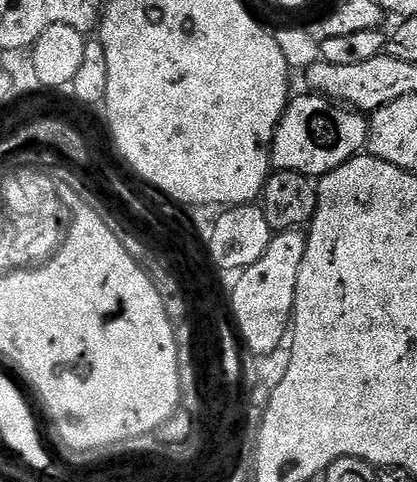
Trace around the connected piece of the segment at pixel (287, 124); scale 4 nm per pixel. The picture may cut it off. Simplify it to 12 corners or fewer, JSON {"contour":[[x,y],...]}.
{"contour":[[311,91],[272,136],[273,170],[319,179],[361,156],[369,118]]}

